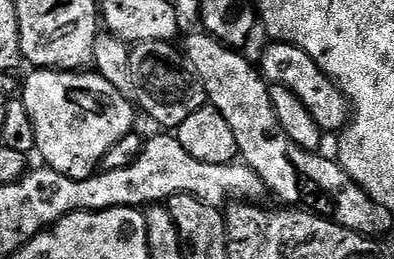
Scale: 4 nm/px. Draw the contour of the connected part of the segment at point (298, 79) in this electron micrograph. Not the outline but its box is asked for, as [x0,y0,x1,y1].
[257,42,349,133]

